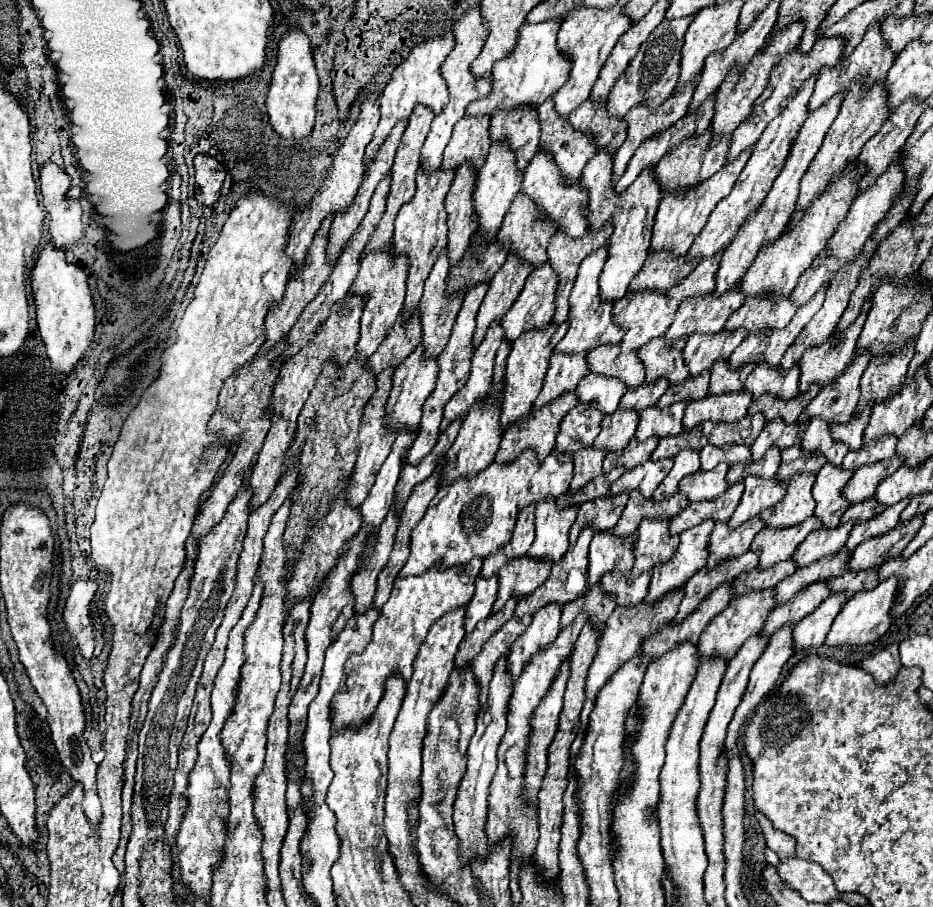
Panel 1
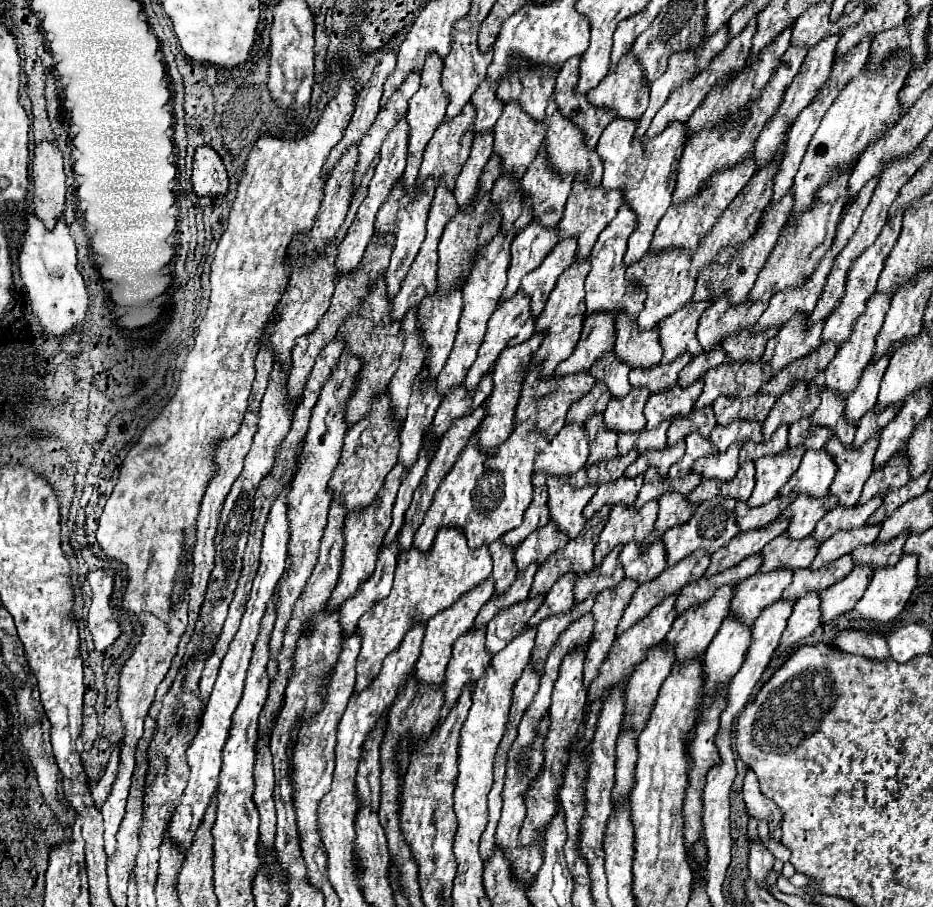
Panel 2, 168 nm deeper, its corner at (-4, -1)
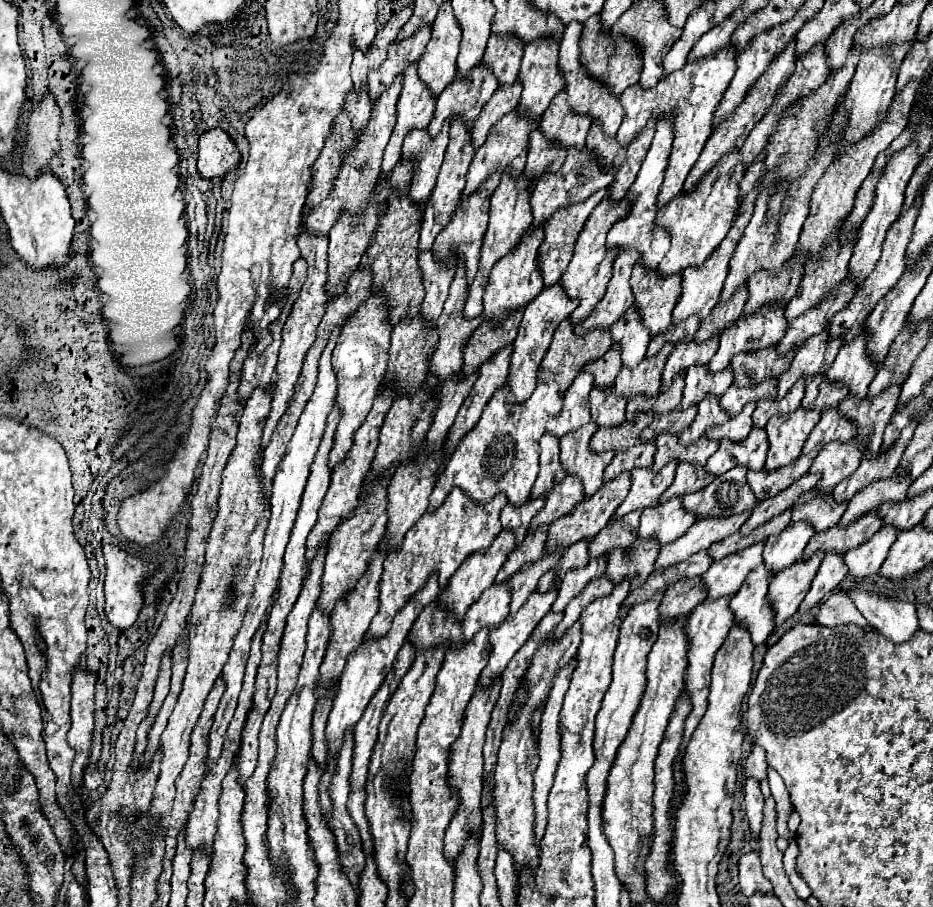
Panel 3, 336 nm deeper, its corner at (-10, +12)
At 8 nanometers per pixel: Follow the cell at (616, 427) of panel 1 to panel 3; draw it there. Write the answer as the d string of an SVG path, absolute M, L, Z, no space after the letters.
M664 344L656 356L644 358L636 368L622 368L616 376L614 390L622 396L656 396L662 382L662 370L668 354L674 350L674 344Z

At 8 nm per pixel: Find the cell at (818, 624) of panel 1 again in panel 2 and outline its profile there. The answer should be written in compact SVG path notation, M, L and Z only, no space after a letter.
M854 567L848 577L838 581L836 585L828 587L824 591L824 595L820 595L822 623L830 623L836 617L848 613L856 605L856 601L862 597L862 593L866 591L866 587L870 583L870 575L872 575L870 567Z

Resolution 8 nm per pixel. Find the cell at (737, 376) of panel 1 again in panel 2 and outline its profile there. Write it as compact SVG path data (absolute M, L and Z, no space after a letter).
M770 329L760 335L752 335L752 331L742 331L738 335L728 337L722 343L722 349L728 355L728 363L742 363L746 361L746 357L748 357L748 363L758 363L772 335L776 335L776 329Z

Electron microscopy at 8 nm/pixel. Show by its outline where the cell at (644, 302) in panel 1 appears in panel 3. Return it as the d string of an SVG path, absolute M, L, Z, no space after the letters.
M730 152L730 156L718 160L714 172L706 172L706 180L702 180L698 192L690 192L690 196L682 196L682 192L678 192L676 198L658 210L658 224L666 226L672 236L672 246L662 264L658 264L658 272L662 276L682 272L688 266L700 266L718 248L734 222L734 204L738 204L744 172L746 168L742 168L740 152Z

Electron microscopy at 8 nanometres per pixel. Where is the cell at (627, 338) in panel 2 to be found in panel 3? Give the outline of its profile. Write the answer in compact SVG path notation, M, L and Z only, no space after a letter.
M640 260L634 264L630 286L634 290L642 322L650 328L652 336L666 332L672 324L672 310L678 302L678 280L682 280L680 272L678 276L666 276L666 280L662 280L658 270L646 272Z

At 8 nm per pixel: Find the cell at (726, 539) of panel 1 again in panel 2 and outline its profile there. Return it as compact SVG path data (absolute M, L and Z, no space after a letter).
M790 493L786 497L776 497L766 505L750 509L746 503L736 503L734 515L736 523L740 527L740 533L750 533L752 529L762 529L764 525L770 525L774 519L780 517L780 513L796 499L796 493Z

